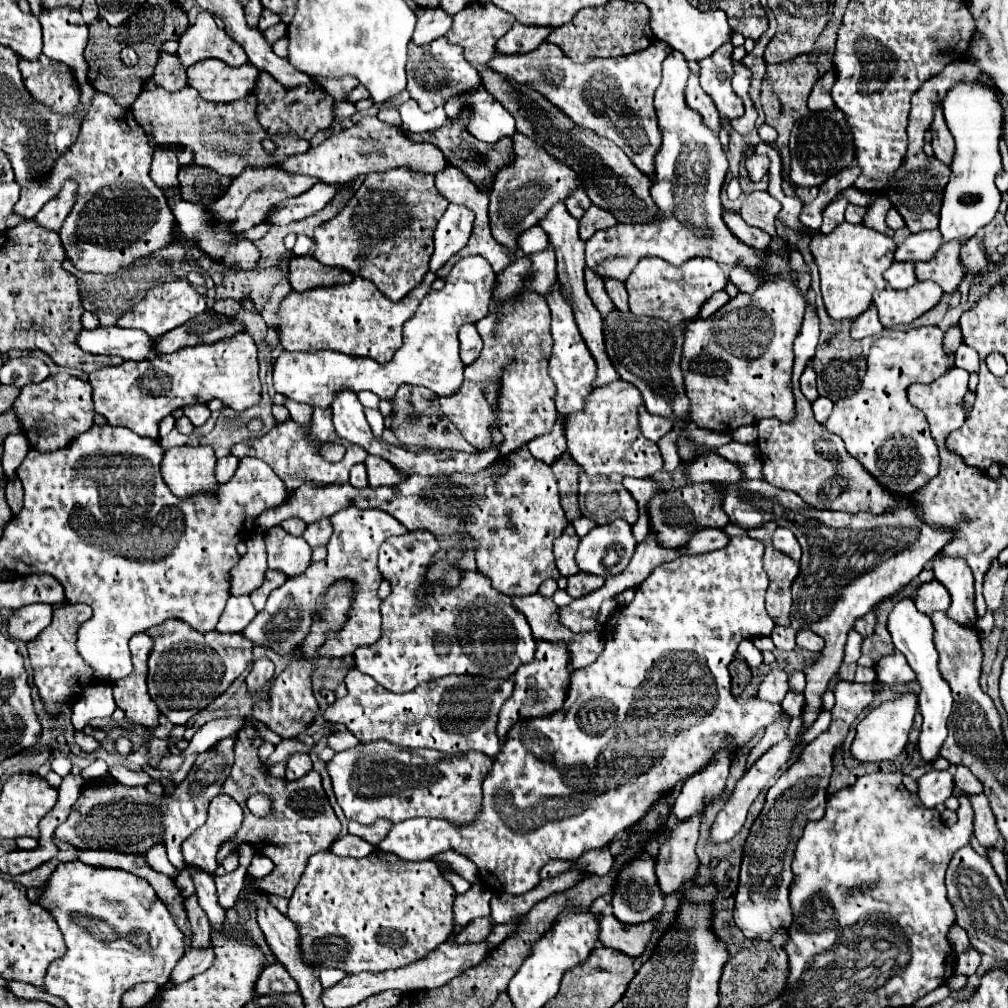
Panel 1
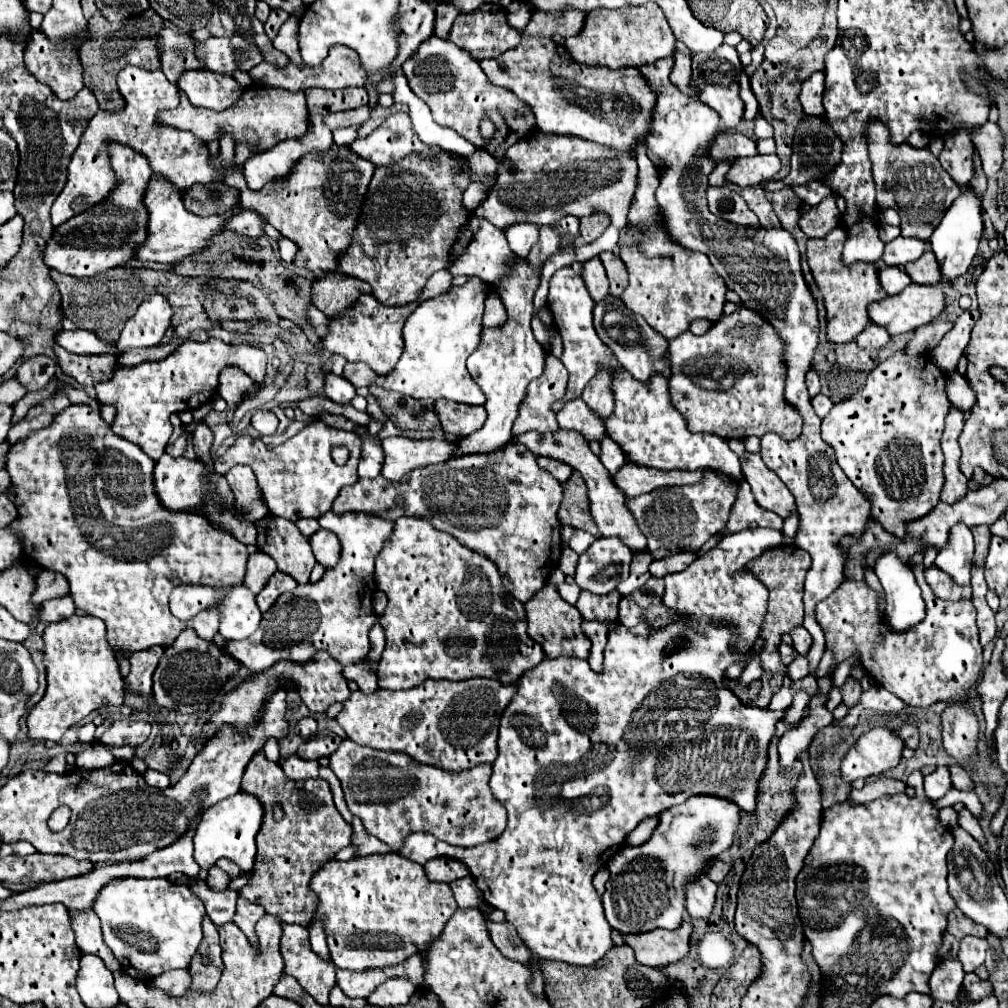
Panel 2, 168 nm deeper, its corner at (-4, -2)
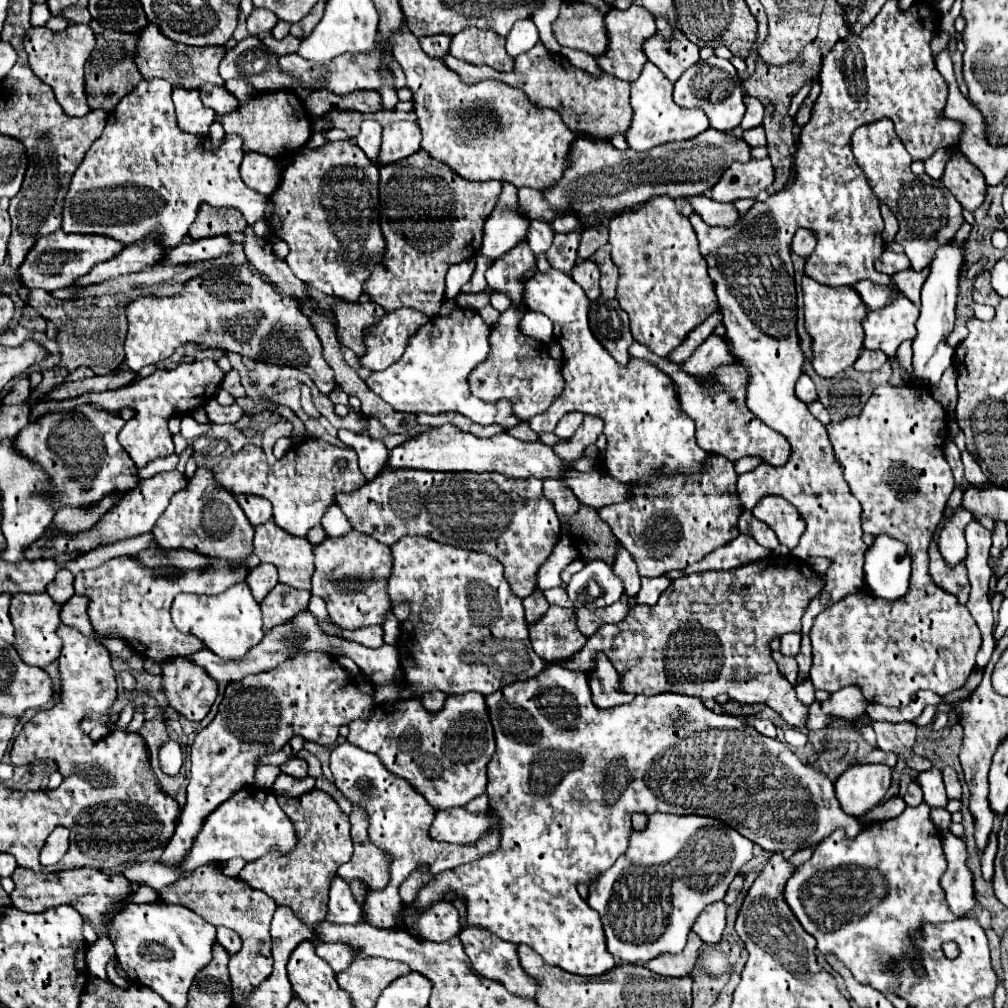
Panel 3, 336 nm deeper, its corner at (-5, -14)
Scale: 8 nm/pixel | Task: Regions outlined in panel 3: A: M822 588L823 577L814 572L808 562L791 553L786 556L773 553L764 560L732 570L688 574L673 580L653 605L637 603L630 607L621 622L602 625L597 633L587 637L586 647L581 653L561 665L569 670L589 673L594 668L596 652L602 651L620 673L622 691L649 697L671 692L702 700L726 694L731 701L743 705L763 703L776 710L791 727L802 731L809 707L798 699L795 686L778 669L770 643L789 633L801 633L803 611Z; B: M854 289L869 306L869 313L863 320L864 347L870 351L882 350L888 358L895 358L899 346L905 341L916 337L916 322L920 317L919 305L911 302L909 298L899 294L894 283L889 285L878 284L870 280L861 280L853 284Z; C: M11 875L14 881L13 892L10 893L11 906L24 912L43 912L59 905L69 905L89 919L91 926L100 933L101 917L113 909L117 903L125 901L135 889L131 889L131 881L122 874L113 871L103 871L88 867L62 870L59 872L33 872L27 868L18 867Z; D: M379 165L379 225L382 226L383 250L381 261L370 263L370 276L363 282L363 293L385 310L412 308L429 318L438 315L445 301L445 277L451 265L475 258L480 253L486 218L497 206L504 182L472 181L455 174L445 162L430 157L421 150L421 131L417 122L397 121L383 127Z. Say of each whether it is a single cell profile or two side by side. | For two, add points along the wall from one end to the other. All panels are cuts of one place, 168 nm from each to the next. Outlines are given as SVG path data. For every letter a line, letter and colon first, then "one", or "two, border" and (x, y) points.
A: one
B: two, border (898, 294), (886, 305), (869, 311)
C: one
D: two, border (420, 150), (400, 160), (379, 166)

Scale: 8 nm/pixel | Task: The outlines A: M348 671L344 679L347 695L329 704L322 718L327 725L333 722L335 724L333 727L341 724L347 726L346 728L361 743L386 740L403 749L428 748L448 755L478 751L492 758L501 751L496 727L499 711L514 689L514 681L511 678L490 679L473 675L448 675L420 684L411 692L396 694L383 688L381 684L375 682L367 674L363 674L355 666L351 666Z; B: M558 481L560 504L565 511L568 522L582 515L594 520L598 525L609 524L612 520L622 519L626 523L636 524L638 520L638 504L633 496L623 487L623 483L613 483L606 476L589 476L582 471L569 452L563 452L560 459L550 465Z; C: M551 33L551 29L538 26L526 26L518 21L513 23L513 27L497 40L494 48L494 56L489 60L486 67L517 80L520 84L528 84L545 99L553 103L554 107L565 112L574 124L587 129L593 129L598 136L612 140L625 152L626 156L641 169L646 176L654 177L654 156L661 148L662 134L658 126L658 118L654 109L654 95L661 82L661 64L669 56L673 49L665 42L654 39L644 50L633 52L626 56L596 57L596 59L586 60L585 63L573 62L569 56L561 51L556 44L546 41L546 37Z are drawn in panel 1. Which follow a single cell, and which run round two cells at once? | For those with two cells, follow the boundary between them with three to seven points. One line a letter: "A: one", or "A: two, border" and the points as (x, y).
A: one
B: two, border (581, 470), (577, 481), (577, 506), (581, 515)
C: two, border (545, 41), (543, 40), (526, 53), (494, 55)

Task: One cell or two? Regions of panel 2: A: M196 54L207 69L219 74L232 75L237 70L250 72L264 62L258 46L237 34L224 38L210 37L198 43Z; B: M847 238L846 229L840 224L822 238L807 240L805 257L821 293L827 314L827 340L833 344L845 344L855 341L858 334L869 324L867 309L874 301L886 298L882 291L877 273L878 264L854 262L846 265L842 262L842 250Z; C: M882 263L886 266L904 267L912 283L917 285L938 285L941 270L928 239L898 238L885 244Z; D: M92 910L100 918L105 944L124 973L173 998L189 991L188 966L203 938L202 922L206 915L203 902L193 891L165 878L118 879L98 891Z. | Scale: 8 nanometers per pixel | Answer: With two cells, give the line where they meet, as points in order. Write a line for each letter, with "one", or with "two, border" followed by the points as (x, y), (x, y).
A: one
B: one
C: two, border (930, 249), (926, 250), (914, 261), (907, 263), (904, 267)
D: two, border (187, 969), (178, 968), (164, 971), (145, 982)

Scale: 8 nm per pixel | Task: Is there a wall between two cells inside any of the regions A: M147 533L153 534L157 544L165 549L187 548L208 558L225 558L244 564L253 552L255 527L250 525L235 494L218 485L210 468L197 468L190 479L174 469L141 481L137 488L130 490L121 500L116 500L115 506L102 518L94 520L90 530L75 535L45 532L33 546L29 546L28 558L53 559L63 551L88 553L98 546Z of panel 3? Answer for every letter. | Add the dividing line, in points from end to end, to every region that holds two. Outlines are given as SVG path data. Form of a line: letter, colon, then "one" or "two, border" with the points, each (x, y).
A: two, border (188, 479), (185, 487), (180, 489), (169, 500), (164, 512), (153, 525), (151, 533)

